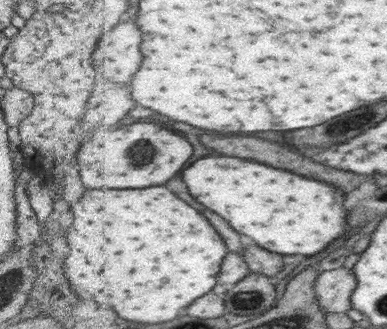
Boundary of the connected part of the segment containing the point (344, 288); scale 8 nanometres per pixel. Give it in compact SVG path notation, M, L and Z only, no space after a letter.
M342 267L322 273L316 280L316 295L324 313L348 313L358 286L354 271Z

